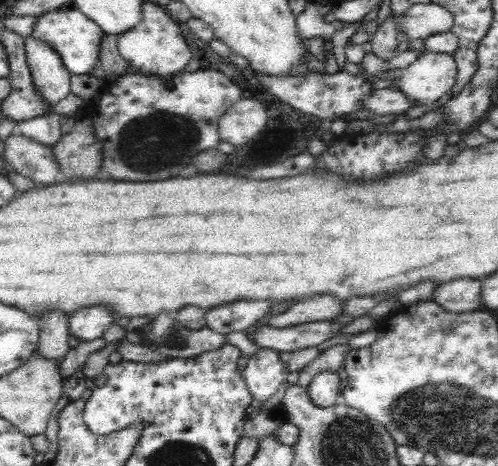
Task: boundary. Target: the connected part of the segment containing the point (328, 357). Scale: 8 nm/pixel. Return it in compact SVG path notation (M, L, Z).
M348 343L336 344L324 350L319 350L318 356L299 372L300 376L298 383L306 389L308 382L312 380L313 376L316 376L317 372L338 372L340 366L342 366L342 363L344 362L346 354L351 350L352 346Z

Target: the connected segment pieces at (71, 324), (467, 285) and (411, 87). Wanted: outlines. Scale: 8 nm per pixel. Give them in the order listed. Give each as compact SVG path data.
M84 308L68 317L68 336L79 342L96 340L114 321L112 313L106 308Z
M460 278L435 288L430 301L444 311L464 314L480 309L480 280Z
M424 52L402 69L399 89L414 105L431 105L448 94L454 86L456 72L452 55Z

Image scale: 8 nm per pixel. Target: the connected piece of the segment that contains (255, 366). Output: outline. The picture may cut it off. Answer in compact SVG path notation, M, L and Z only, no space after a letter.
M259 348L249 358L242 378L254 401L264 403L279 391L280 385L285 382L284 365L278 352L272 349Z

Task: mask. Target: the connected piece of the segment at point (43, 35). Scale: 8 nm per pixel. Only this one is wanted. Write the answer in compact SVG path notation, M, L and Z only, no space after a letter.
M73 8L67 11L52 10L36 17L32 32L28 37L38 41L46 41L46 45L56 51L64 67L70 74L89 74L98 62L98 42L102 40L102 29L93 21L84 16L80 10Z

